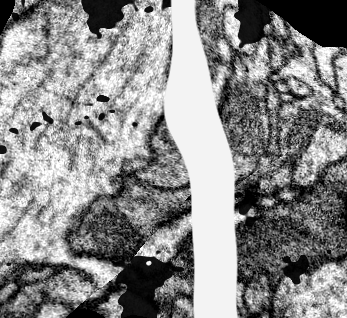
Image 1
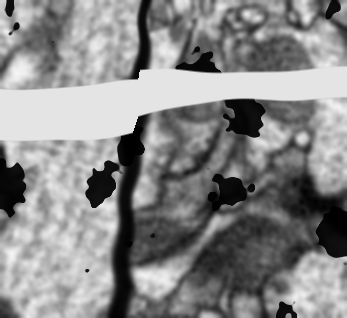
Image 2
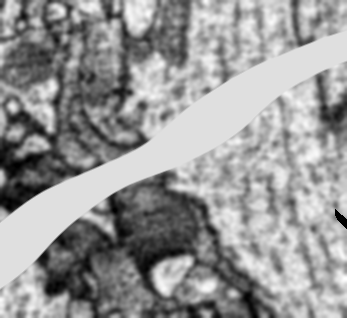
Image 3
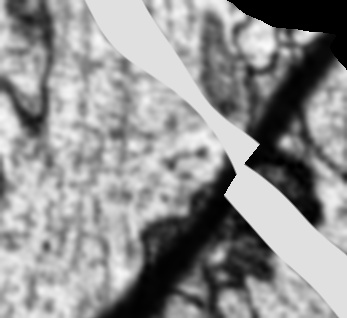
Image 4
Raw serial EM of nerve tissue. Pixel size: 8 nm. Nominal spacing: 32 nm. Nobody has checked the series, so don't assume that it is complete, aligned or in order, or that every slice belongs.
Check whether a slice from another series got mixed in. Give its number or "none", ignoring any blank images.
none

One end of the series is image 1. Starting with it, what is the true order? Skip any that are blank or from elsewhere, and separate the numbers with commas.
1, 2, 3, 4

